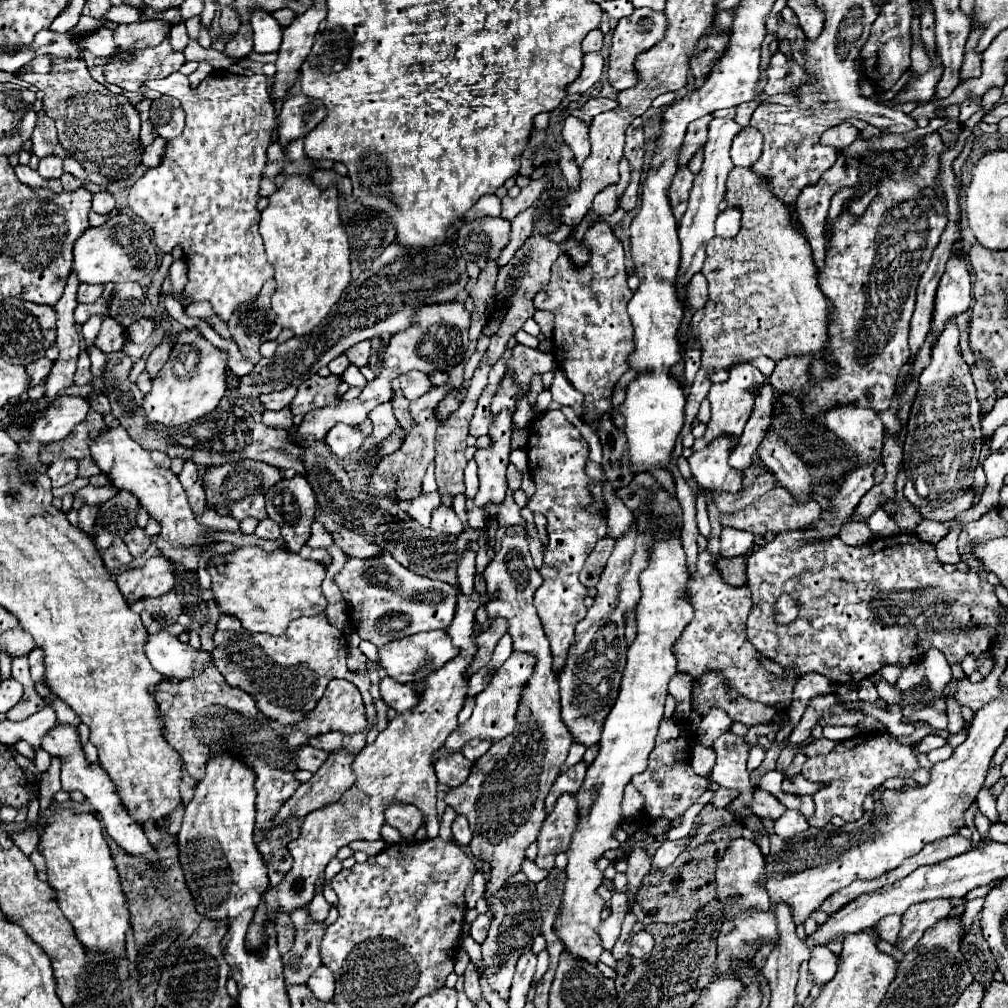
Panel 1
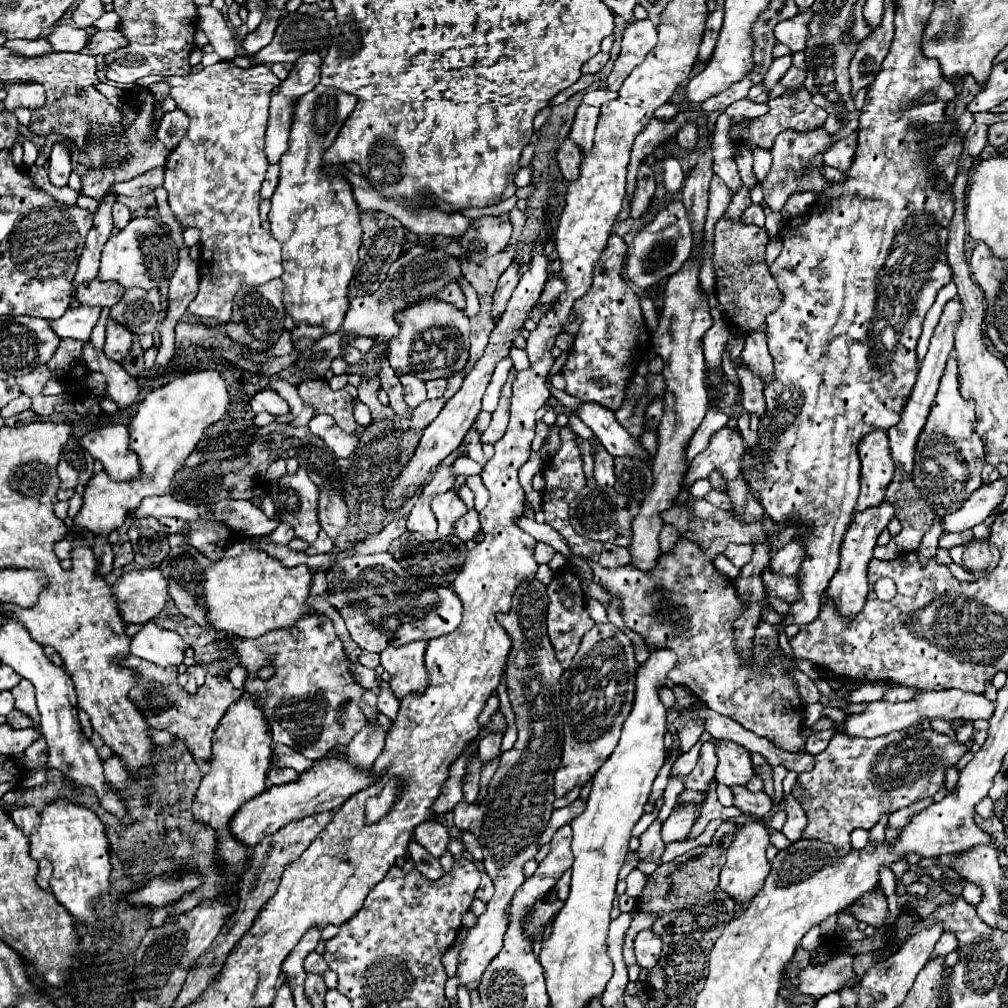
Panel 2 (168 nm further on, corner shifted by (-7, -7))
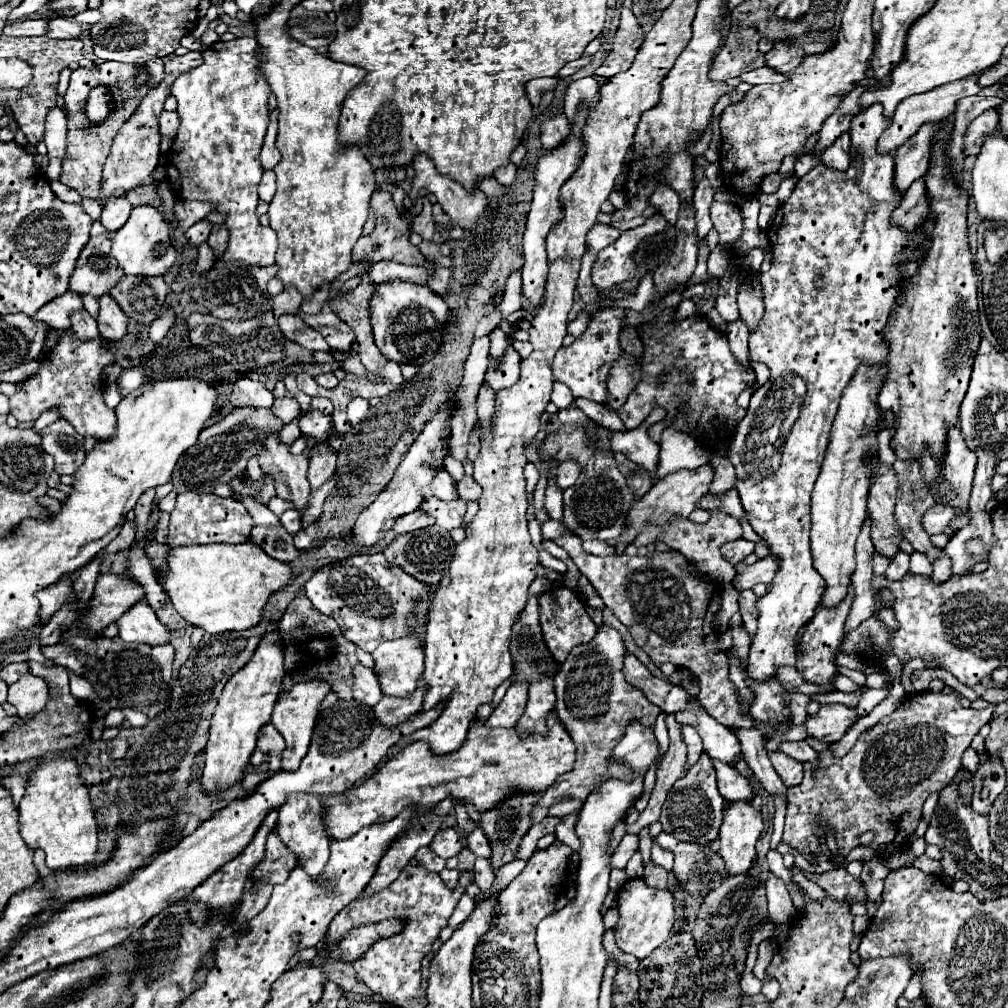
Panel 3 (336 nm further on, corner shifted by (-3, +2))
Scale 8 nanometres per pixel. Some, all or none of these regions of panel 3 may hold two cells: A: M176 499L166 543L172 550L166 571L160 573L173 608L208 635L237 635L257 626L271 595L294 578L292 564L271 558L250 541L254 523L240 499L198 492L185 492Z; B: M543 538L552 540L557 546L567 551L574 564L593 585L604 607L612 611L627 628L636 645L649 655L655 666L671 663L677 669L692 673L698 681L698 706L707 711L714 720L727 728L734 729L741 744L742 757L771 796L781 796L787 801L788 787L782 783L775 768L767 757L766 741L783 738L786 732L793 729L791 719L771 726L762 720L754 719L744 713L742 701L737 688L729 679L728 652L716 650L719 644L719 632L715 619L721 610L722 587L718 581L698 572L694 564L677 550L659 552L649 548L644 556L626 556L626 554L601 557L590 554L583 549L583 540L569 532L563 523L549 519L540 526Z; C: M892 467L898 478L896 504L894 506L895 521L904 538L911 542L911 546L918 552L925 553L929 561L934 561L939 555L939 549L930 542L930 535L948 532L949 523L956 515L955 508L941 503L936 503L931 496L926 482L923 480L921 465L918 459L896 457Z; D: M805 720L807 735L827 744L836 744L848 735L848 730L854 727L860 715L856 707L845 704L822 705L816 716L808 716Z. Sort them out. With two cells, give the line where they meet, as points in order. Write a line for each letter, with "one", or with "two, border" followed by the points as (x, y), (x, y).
A: two, border (249, 541), (241, 543), (221, 542), (202, 545), (177, 545), (172, 547)
B: two, border (734, 729), (738, 727), (753, 727), (766, 740)
C: two, border (935, 502), (921, 517), (921, 526), (930, 534)
D: one

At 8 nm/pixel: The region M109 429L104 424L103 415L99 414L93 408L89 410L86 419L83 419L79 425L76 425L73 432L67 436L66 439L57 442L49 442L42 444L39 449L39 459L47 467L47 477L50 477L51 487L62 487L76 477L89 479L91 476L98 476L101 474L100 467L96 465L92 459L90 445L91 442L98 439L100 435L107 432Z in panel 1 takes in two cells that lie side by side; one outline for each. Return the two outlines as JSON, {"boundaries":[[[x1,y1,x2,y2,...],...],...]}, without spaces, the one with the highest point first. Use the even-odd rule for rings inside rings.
{"boundaries":[[[92,408,86,419,76,425,66,439,42,444,39,459,46,467,50,467,54,458,71,458,78,464,78,477,88,480,91,476,98,476,101,474,100,467,92,459,90,445,108,429,109,427,104,424,103,415]],[[54,458,47,467,47,477,50,477,51,487,62,487,78,477,78,464,71,458]]]}

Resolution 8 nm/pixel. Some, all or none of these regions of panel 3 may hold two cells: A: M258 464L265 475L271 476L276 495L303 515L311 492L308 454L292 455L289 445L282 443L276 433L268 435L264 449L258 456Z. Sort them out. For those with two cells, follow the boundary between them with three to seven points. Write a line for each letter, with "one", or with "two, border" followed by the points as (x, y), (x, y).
A: one

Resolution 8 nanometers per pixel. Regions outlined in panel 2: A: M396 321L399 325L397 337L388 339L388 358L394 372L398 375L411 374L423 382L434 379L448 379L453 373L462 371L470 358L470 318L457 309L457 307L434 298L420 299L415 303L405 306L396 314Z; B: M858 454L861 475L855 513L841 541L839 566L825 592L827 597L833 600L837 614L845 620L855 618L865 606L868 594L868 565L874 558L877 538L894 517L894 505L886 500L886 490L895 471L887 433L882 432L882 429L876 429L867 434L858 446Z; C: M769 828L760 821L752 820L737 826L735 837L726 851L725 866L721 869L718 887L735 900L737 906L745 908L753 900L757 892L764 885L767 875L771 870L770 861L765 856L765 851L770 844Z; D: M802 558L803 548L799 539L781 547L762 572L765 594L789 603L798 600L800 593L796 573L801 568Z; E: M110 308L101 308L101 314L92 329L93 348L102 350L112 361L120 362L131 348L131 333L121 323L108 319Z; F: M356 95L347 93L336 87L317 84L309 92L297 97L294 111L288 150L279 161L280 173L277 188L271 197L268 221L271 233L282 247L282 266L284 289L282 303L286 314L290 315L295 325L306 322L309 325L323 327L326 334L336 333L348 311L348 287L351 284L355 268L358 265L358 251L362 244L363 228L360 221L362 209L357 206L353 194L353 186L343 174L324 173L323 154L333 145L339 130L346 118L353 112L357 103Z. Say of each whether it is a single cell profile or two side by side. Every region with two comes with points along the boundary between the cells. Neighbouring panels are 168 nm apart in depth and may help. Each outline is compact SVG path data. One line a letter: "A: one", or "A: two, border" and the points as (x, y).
A: one
B: two, border (886, 500), (876, 507), (855, 512)
C: one
D: two, border (768, 567), (772, 572), (778, 574), (795, 575)
E: two, border (108, 319), (105, 324), (105, 339), (102, 350)
F: one

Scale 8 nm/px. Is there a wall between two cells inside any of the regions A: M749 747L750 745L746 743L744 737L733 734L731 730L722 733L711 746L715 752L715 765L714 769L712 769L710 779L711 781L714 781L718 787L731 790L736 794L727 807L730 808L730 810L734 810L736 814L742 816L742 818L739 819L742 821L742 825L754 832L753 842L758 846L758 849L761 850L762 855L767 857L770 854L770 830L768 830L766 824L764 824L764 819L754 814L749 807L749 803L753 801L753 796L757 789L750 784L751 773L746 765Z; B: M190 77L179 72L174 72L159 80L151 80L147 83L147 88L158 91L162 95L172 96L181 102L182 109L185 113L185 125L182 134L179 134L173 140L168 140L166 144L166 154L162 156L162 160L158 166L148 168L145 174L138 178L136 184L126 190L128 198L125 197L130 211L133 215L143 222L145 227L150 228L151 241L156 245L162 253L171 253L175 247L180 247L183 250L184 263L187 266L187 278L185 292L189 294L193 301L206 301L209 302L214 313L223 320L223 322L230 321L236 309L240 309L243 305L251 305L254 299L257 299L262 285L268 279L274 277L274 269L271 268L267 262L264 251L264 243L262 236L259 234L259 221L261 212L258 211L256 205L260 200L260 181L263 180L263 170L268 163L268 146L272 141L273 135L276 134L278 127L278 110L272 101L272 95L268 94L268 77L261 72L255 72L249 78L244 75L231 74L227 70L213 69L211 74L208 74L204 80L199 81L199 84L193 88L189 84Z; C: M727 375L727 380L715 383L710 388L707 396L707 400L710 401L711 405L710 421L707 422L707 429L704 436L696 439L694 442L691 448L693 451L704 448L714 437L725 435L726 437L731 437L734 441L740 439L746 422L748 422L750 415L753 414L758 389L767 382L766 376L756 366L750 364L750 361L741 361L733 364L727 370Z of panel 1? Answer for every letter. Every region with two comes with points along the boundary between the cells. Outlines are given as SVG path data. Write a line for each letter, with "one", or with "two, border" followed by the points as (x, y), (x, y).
A: one
B: one
C: one

